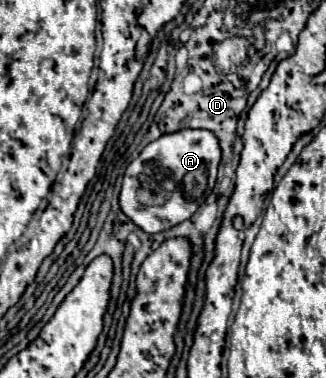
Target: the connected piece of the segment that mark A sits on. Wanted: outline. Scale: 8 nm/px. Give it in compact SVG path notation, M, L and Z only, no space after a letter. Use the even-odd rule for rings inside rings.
M182 129L176 133L162 135L160 139L148 143L142 149L142 153L126 167L122 189L120 189L120 207L134 225L148 229L148 233L150 233L150 227L156 229L156 225L150 223L152 219L170 219L168 227L178 225L182 219L190 219L194 215L196 203L200 203L200 199L206 201L208 181L210 181L210 191L212 191L212 187L216 183L218 165L220 165L220 145L218 145L218 139L214 137L214 133L210 133L206 129ZM146 197L164 197L164 205L148 205Z

